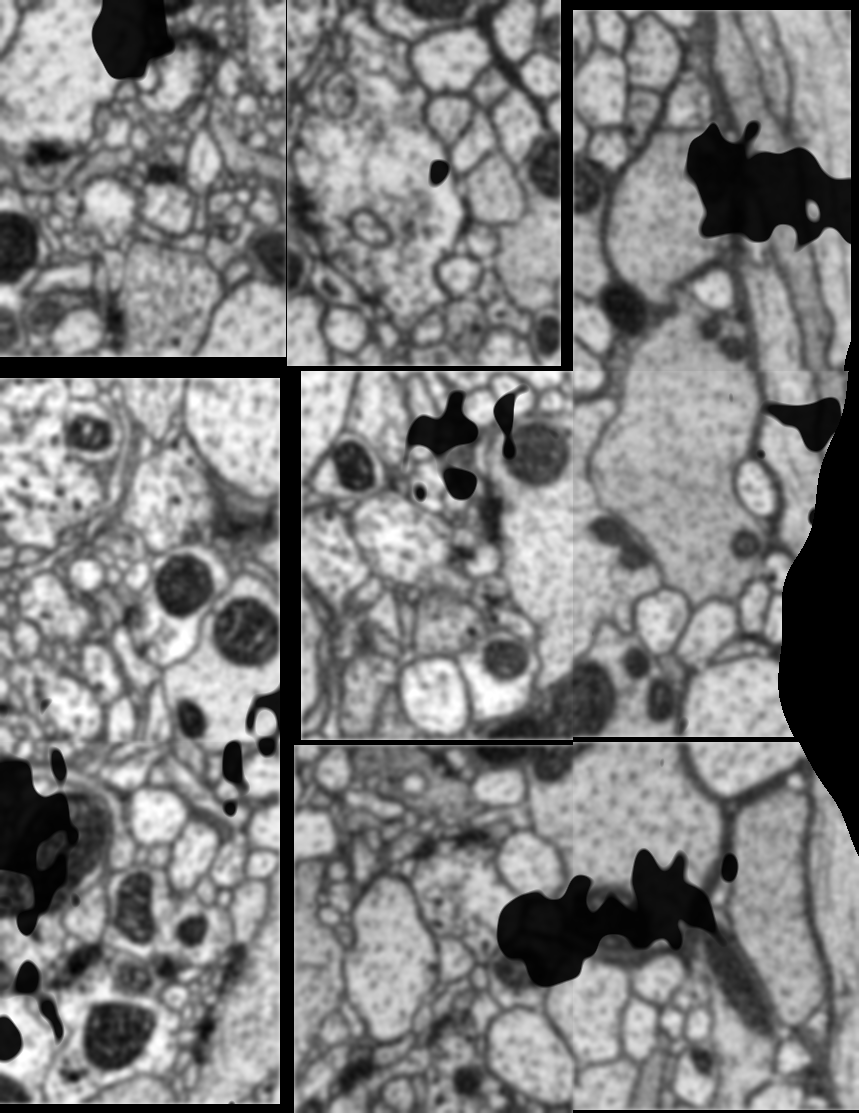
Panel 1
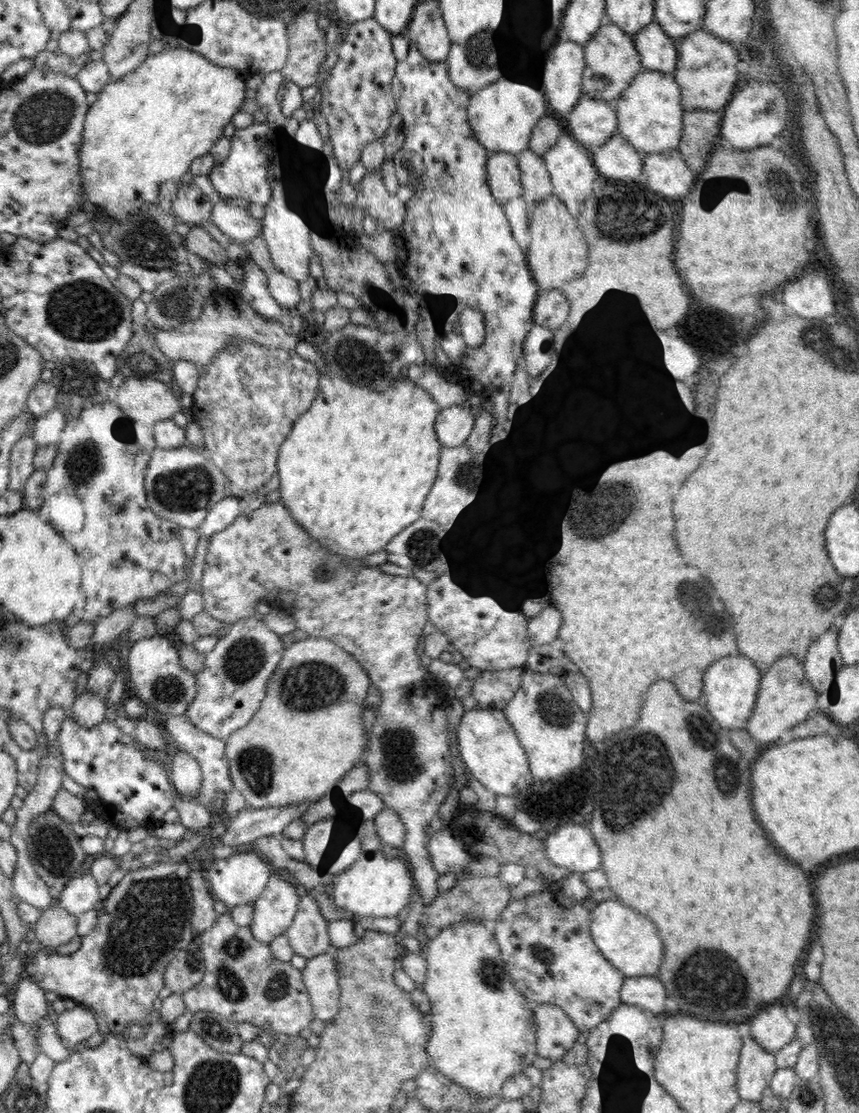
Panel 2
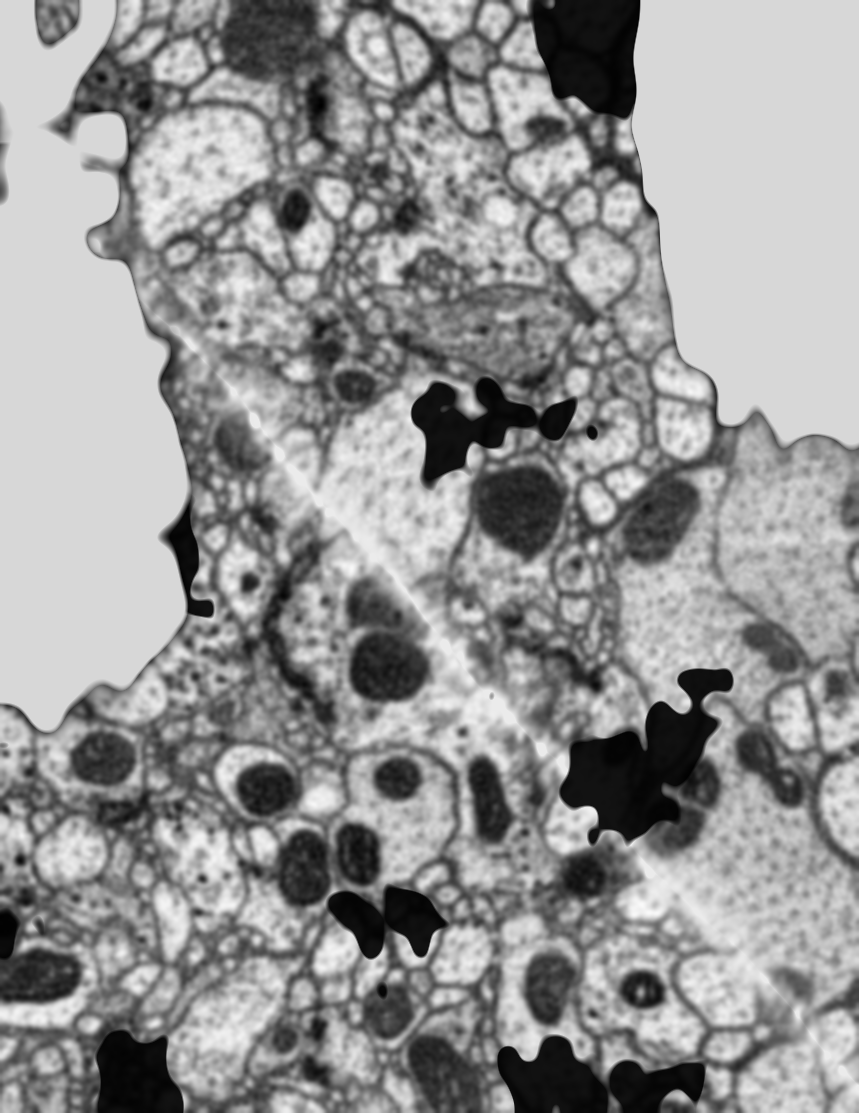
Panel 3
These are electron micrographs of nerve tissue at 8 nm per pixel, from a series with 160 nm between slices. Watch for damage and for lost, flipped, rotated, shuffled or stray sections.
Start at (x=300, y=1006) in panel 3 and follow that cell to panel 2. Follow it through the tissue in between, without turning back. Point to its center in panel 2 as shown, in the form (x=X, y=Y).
(x=205, y=915)

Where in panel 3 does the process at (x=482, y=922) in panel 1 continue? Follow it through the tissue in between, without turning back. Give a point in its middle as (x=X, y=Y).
(x=626, y=992)

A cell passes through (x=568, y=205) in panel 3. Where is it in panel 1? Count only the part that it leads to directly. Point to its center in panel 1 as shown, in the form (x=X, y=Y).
(x=481, y=139)

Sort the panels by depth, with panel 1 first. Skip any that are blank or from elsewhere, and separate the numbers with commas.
1, 2, 3

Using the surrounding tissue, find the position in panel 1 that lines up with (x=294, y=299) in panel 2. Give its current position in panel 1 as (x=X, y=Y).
(x=210, y=200)

